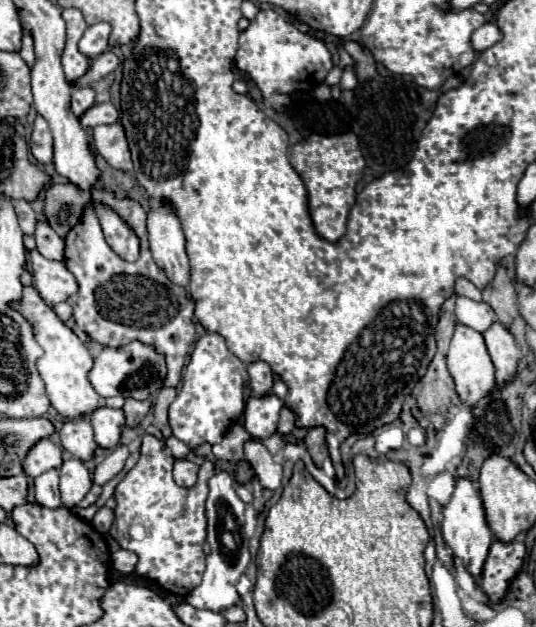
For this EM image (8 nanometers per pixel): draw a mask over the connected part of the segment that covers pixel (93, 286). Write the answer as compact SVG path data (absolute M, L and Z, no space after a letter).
M94 190L92 196L94 200L112 206L120 214L120 218L126 220L128 226L136 232L136 236L140 238L140 258L132 264L118 258L106 244L92 208L86 208L82 220L66 236L64 254L64 264L78 282L78 292L66 300L74 310L74 320L80 330L84 330L92 340L102 346L124 346L130 340L154 344L158 352L166 356L168 364L168 376L164 386L178 386L180 370L186 362L190 344L196 338L192 320L194 304L188 300L186 290L174 286L152 260L144 208L128 198L118 200L112 192L106 190Z

